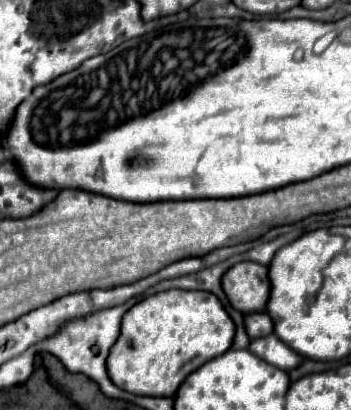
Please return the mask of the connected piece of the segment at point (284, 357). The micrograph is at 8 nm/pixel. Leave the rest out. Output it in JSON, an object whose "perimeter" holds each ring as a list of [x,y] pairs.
{"perimeter":[[[276,335],[252,339],[248,345],[248,351],[254,353],[256,357],[264,359],[266,363],[280,367],[284,371],[290,371],[304,361],[298,353],[292,353],[292,349],[288,349],[288,345],[284,345]]]}

